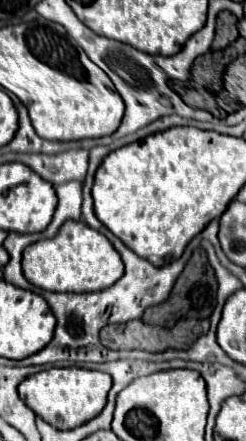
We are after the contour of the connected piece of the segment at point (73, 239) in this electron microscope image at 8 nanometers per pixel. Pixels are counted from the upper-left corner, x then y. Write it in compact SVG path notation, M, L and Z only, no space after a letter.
M68 219L62 223L56 237L42 239L24 249L22 271L32 285L42 287L46 291L88 293L88 291L100 291L104 287L114 285L122 277L124 265L118 251L102 233L88 227L84 221Z

